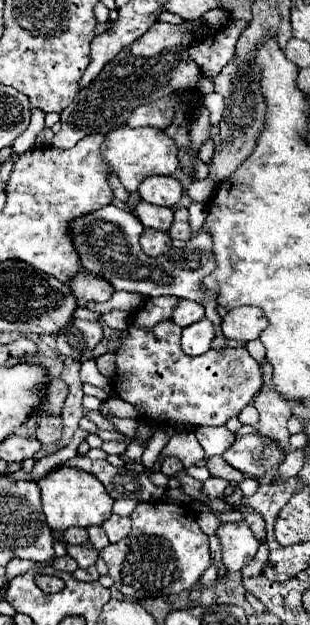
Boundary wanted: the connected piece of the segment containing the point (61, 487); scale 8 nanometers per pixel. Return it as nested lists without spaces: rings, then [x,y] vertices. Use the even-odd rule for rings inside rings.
[[[55,468],[43,478],[37,480],[41,488],[41,500],[43,500],[43,512],[47,518],[47,524],[53,532],[63,532],[71,526],[101,526],[111,516],[113,498],[107,494],[105,486],[93,478],[91,474],[75,468]]]

